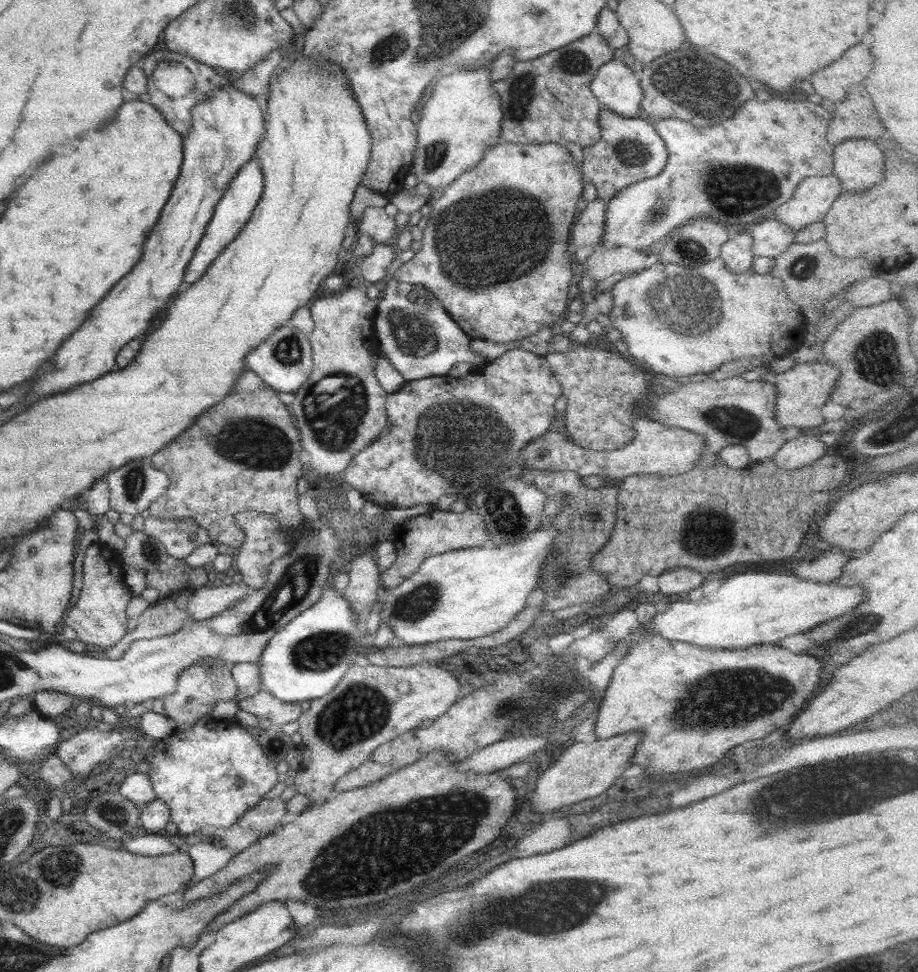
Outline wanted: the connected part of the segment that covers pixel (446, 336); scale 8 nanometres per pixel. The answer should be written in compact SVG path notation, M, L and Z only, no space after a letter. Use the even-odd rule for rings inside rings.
M391 279L384 296L376 301L374 331L385 359L405 381L444 376L457 363L472 364L474 370L484 367L486 357L474 353L472 339L452 320L437 296L423 285Z

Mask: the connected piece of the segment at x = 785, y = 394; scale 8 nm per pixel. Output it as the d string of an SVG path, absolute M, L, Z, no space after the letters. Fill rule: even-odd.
M828 361L806 362L796 364L788 372L775 375L774 383L777 388L775 419L783 429L790 427L814 428L826 420L823 416L823 407L829 400L829 395L835 387L837 378L841 375Z

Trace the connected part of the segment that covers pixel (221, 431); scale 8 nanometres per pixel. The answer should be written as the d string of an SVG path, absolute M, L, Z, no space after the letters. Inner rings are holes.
M244 370L244 374L238 378L233 390L228 392L224 401L214 406L214 410L200 416L182 436L178 435L176 440L149 457L152 467L166 473L169 481L166 492L149 506L149 514L168 520L191 518L208 531L214 544L230 545L237 550L245 538L244 531L235 523L237 512L258 511L274 515L285 531L304 524L305 518L297 503L296 482L309 475L308 470L302 470L298 460L298 454L302 452L300 434L292 424L288 408L280 402L279 391L251 370Z

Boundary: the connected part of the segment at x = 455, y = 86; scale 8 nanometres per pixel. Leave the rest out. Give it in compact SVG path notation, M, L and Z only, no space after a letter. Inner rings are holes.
M487 66L457 68L453 72L438 80L434 94L424 104L419 113L420 120L416 123L418 144L409 172L432 188L452 184L463 172L474 168L490 146L502 142L501 100L492 88L493 81Z

